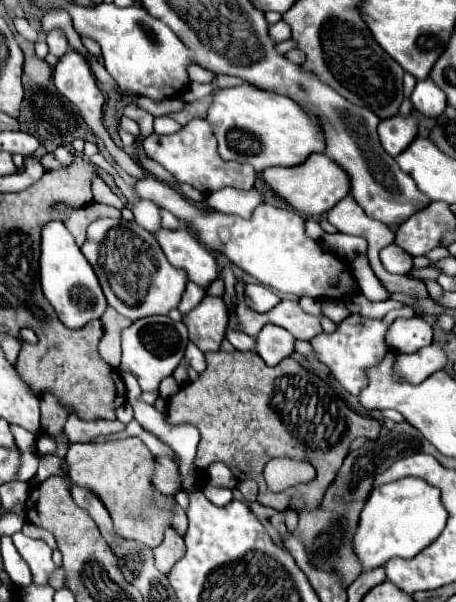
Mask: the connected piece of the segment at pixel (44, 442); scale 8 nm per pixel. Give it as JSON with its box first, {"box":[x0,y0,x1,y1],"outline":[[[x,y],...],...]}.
{"box":[36,432,57,456],"outline":[[[47,432],[38,436],[36,445],[40,456],[54,454],[57,450],[55,441]]]}

